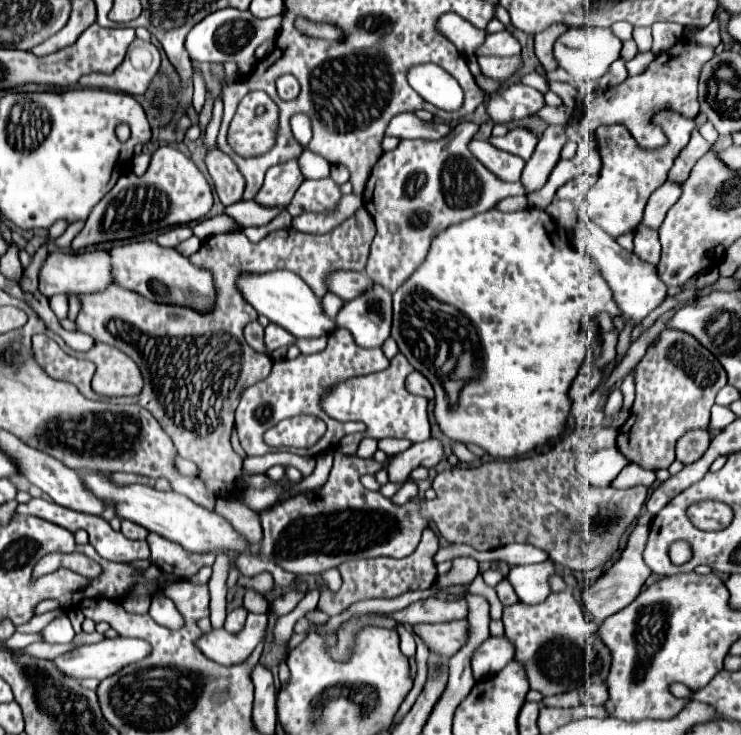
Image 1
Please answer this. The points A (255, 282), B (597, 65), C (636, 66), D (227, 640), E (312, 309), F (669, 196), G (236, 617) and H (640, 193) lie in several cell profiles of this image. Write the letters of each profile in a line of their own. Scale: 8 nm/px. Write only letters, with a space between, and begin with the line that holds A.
A E
B
C
D
F
G
H

